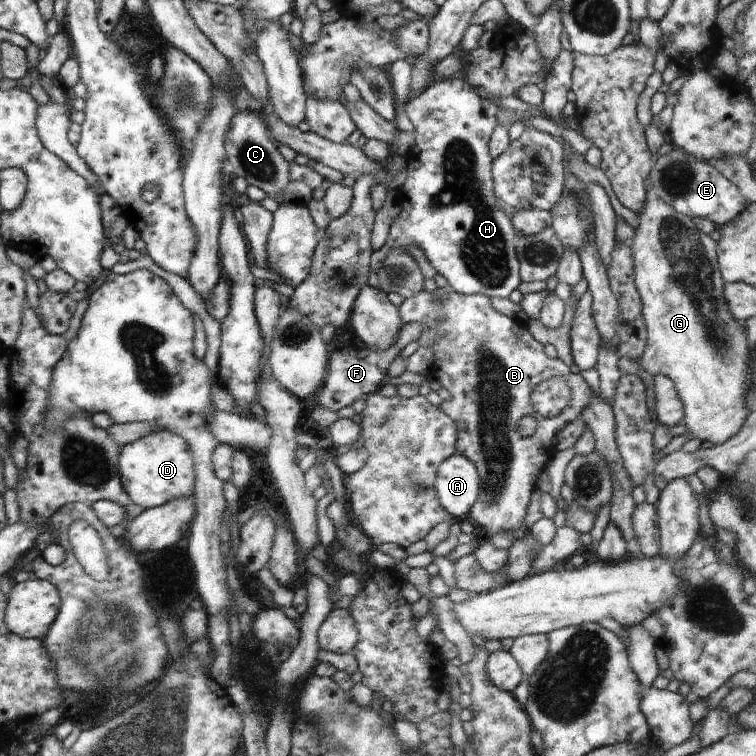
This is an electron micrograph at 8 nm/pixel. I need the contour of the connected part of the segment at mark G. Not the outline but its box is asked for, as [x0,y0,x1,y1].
[620,198,749,444]

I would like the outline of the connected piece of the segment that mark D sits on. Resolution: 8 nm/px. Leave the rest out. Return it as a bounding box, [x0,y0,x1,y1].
[118,430,196,510]

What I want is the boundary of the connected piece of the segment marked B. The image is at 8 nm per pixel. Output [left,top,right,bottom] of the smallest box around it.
[397,288,590,542]

